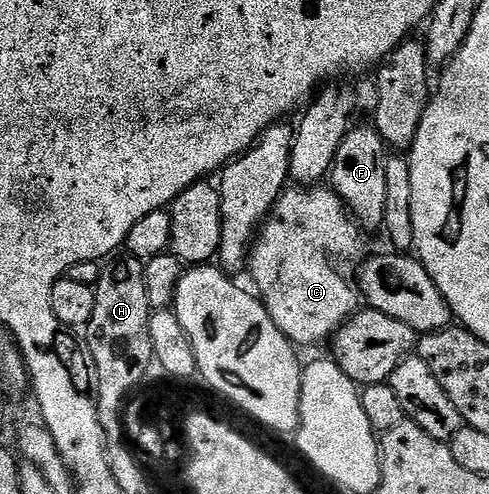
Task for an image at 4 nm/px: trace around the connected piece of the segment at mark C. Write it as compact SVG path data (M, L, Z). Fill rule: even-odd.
M318 184L313 188L287 188L282 191L282 195L278 197L277 204L267 216L266 221L262 223L250 248L250 257L248 259L248 271L250 270L250 278L254 281L253 289L256 291L257 297L265 306L268 316L272 316L272 320L276 324L276 328L280 328L280 332L284 332L284 336L293 342L295 347L303 348L302 346L314 346L317 342L322 342L331 337L334 331L354 314L357 314L360 309L360 295L356 289L355 283L350 282L341 274L340 271L334 270L334 258L350 258L362 246L363 231L360 229L357 222L350 216L349 210L340 200L340 196L333 188L327 188L325 185Z

